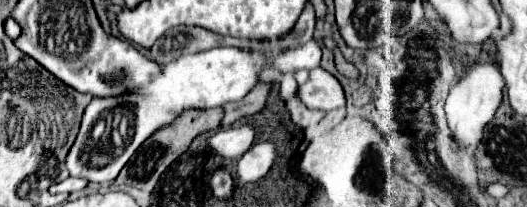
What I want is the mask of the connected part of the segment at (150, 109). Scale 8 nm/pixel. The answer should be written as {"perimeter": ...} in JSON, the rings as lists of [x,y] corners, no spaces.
{"perimeter":[[[310,39],[304,45],[298,45],[296,49],[288,49],[288,51],[280,51],[278,55],[264,55],[260,51],[250,51],[250,49],[238,49],[238,47],[218,47],[218,49],[210,49],[210,51],[202,51],[198,55],[182,55],[176,61],[170,61],[168,65],[164,65],[162,75],[158,75],[156,79],[152,79],[148,85],[132,89],[128,95],[122,97],[94,97],[86,107],[82,116],[79,132],[72,145],[67,157],[66,167],[70,176],[79,177],[82,175],[83,169],[86,167],[81,161],[81,155],[84,152],[85,144],[90,137],[90,132],[94,124],[105,117],[108,112],[113,112],[118,106],[130,104],[132,111],[136,113],[136,133],[132,143],[126,147],[126,151],[116,157],[112,163],[108,163],[106,167],[90,167],[88,173],[84,173],[82,177],[88,177],[90,181],[96,183],[112,183],[120,169],[128,163],[128,159],[132,157],[132,153],[160,127],[172,123],[176,119],[178,113],[182,113],[188,107],[196,107],[196,109],[210,109],[210,107],[220,107],[226,105],[230,101],[238,101],[244,99],[258,83],[260,83],[260,73],[266,65],[274,65],[276,71],[280,73],[288,73],[288,71],[298,71],[298,69],[314,69],[318,67],[322,59],[322,47],[320,41]]]}

